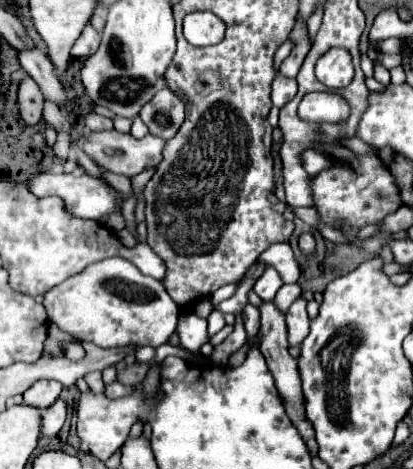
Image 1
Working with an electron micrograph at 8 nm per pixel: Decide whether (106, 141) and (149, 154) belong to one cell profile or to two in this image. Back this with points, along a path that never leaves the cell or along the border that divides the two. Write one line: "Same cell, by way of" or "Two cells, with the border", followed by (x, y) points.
Same cell, by way of (129, 147)

